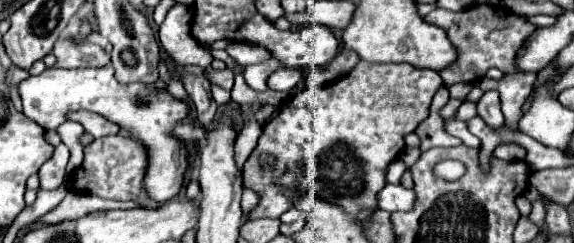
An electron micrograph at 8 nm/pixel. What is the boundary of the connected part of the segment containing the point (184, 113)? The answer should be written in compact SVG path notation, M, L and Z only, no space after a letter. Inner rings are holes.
M110 65L100 69L58 69L58 67L46 69L40 75L30 75L28 79L20 81L18 93L24 105L24 115L46 129L58 127L60 107L62 113L86 109L118 123L120 129L136 135L150 151L150 169L146 171L146 179L144 179L144 187L148 195L158 203L166 203L170 197L178 195L182 187L184 171L188 167L186 149L182 147L182 143L174 141L168 135L168 131L172 131L172 127L176 127L182 119L188 117L190 113L188 101L174 99L168 91L156 93L152 91L152 87L142 87L140 83L120 85L114 79L114 69ZM148 95L150 95L150 103L142 103L148 99Z

